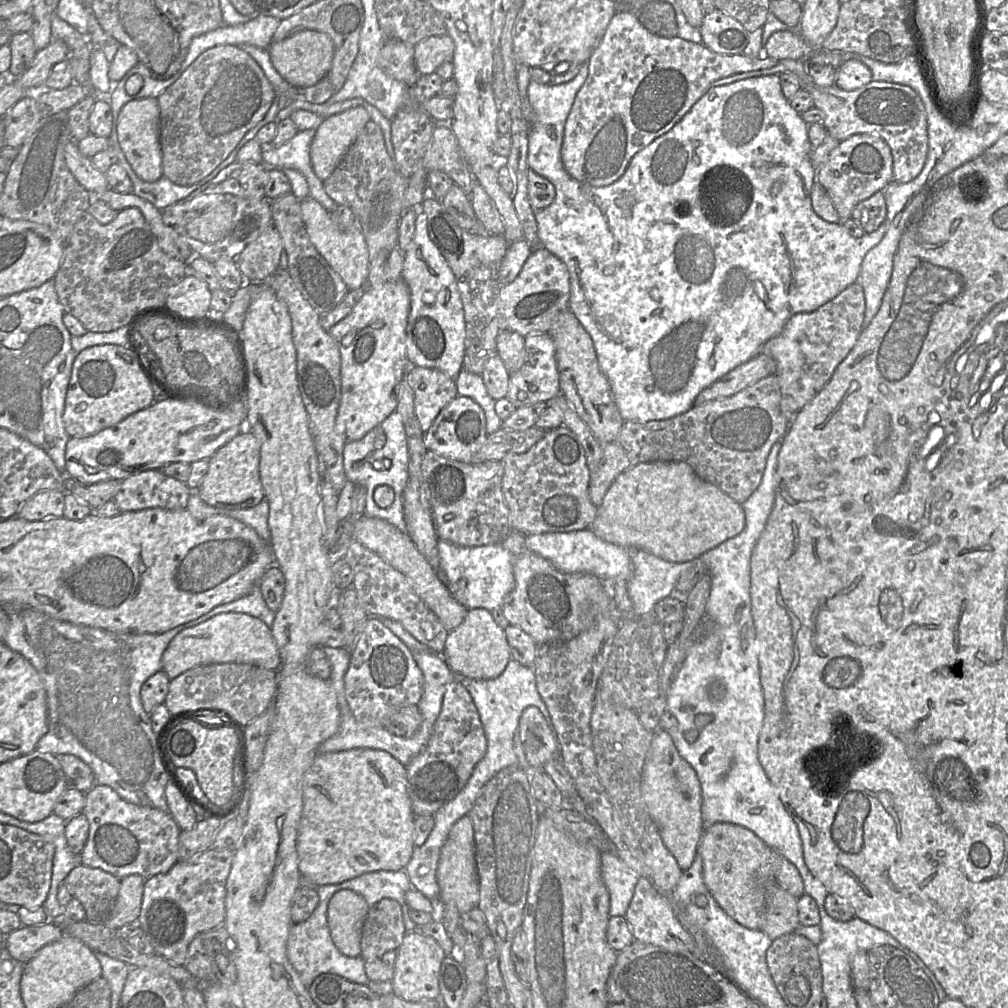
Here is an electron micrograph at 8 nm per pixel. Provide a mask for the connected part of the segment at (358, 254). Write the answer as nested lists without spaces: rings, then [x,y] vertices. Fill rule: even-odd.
[[[310,196],[301,201],[301,211],[310,241],[319,254],[340,275],[347,288],[355,290],[367,284],[370,272],[369,252],[357,217],[355,228],[341,231],[332,222],[331,213]]]

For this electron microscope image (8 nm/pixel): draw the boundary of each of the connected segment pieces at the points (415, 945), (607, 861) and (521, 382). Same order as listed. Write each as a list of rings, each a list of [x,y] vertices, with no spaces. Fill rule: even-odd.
[[[418,931],[408,932],[397,950],[394,976],[391,980],[393,994],[410,1002],[440,1000],[439,972],[445,954],[431,937]]]
[[[613,851],[601,853],[601,876],[610,897],[609,916],[624,916],[639,876]]]
[[[531,333],[525,337],[525,359],[521,368],[509,379],[505,396],[516,408],[537,402],[549,402],[561,394],[556,348],[548,333]]]

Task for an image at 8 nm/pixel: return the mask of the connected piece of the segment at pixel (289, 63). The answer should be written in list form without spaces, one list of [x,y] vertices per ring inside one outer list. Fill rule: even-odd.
[[[302,30],[268,47],[276,71],[292,86],[306,88],[318,83],[330,70],[334,56],[332,39],[321,31]]]

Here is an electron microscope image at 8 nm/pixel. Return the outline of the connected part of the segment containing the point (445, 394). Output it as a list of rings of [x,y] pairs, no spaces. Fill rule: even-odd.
[[[413,367],[408,383],[414,392],[417,420],[425,433],[440,411],[458,396],[456,380],[437,369]]]

